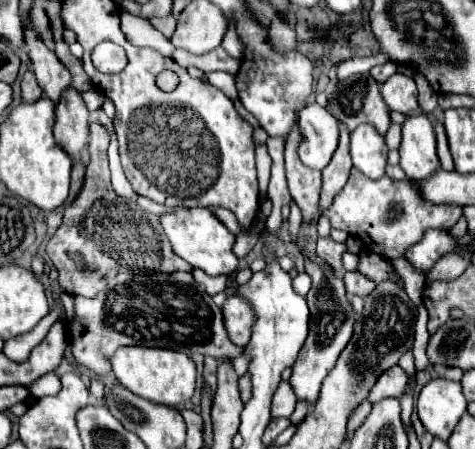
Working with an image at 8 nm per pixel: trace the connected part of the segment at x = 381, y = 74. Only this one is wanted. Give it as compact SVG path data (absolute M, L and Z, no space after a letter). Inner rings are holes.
M386 62L386 64L382 64L382 66L374 66L374 68L370 70L370 74L376 76L376 82L378 82L378 84L386 82L394 72L396 72L396 64L392 64L392 62Z

